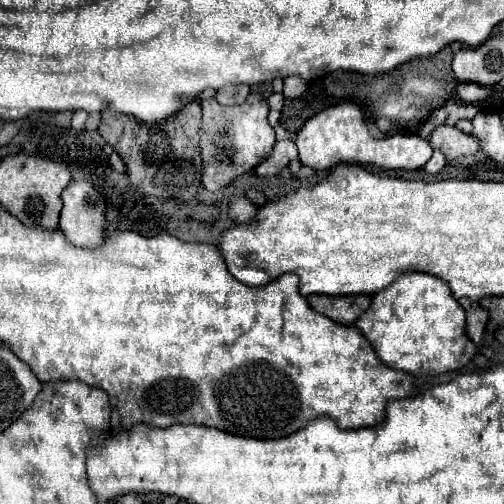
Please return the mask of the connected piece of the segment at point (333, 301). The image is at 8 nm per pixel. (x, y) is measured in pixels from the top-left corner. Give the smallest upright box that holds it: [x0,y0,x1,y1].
[308,296,370,326]

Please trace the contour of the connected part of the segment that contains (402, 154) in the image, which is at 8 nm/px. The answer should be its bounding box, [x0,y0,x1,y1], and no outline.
[296,102,432,170]

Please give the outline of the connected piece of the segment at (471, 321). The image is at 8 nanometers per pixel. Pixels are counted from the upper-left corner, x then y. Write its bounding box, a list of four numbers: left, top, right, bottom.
[458,300,488,346]

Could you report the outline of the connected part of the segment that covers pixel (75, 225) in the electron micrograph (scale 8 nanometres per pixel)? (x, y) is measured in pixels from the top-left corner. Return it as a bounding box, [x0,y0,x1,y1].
[60,180,104,248]

